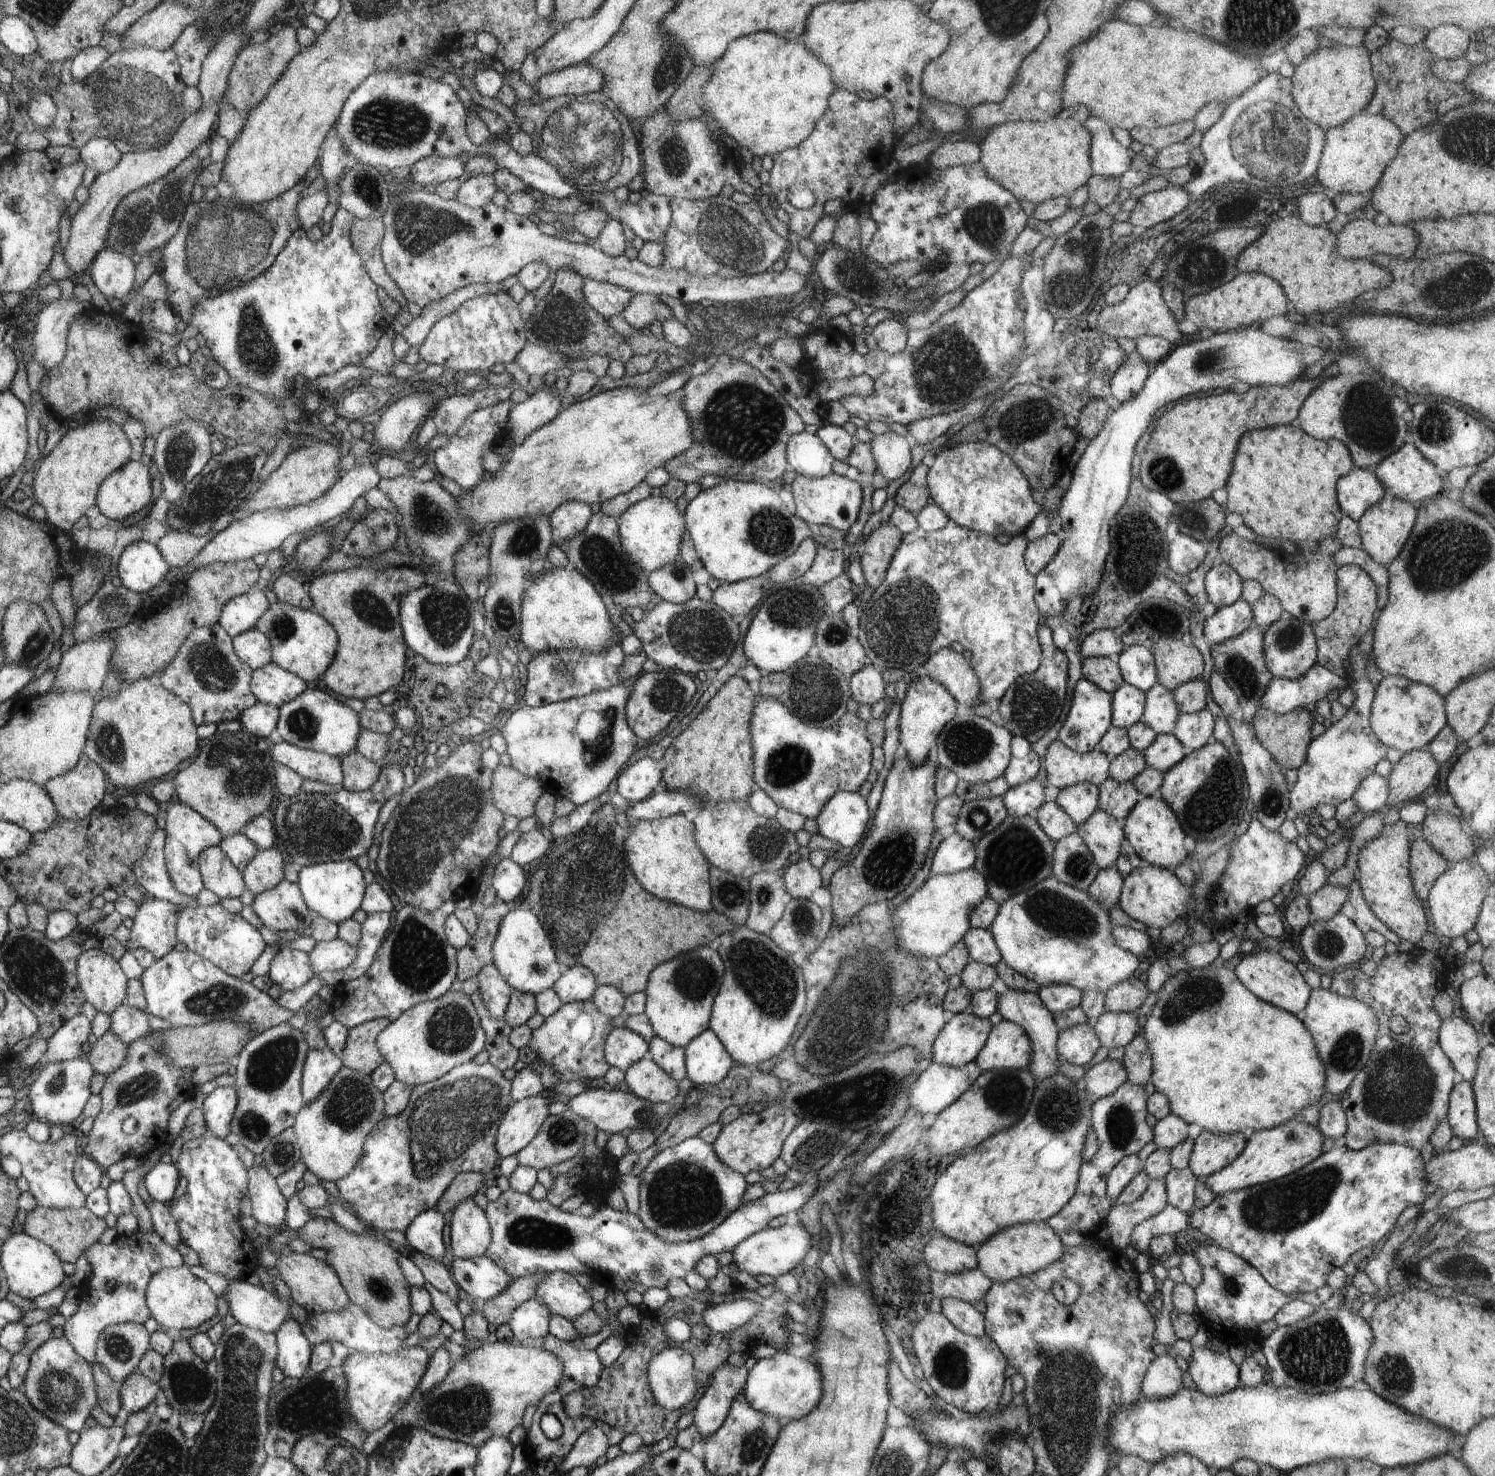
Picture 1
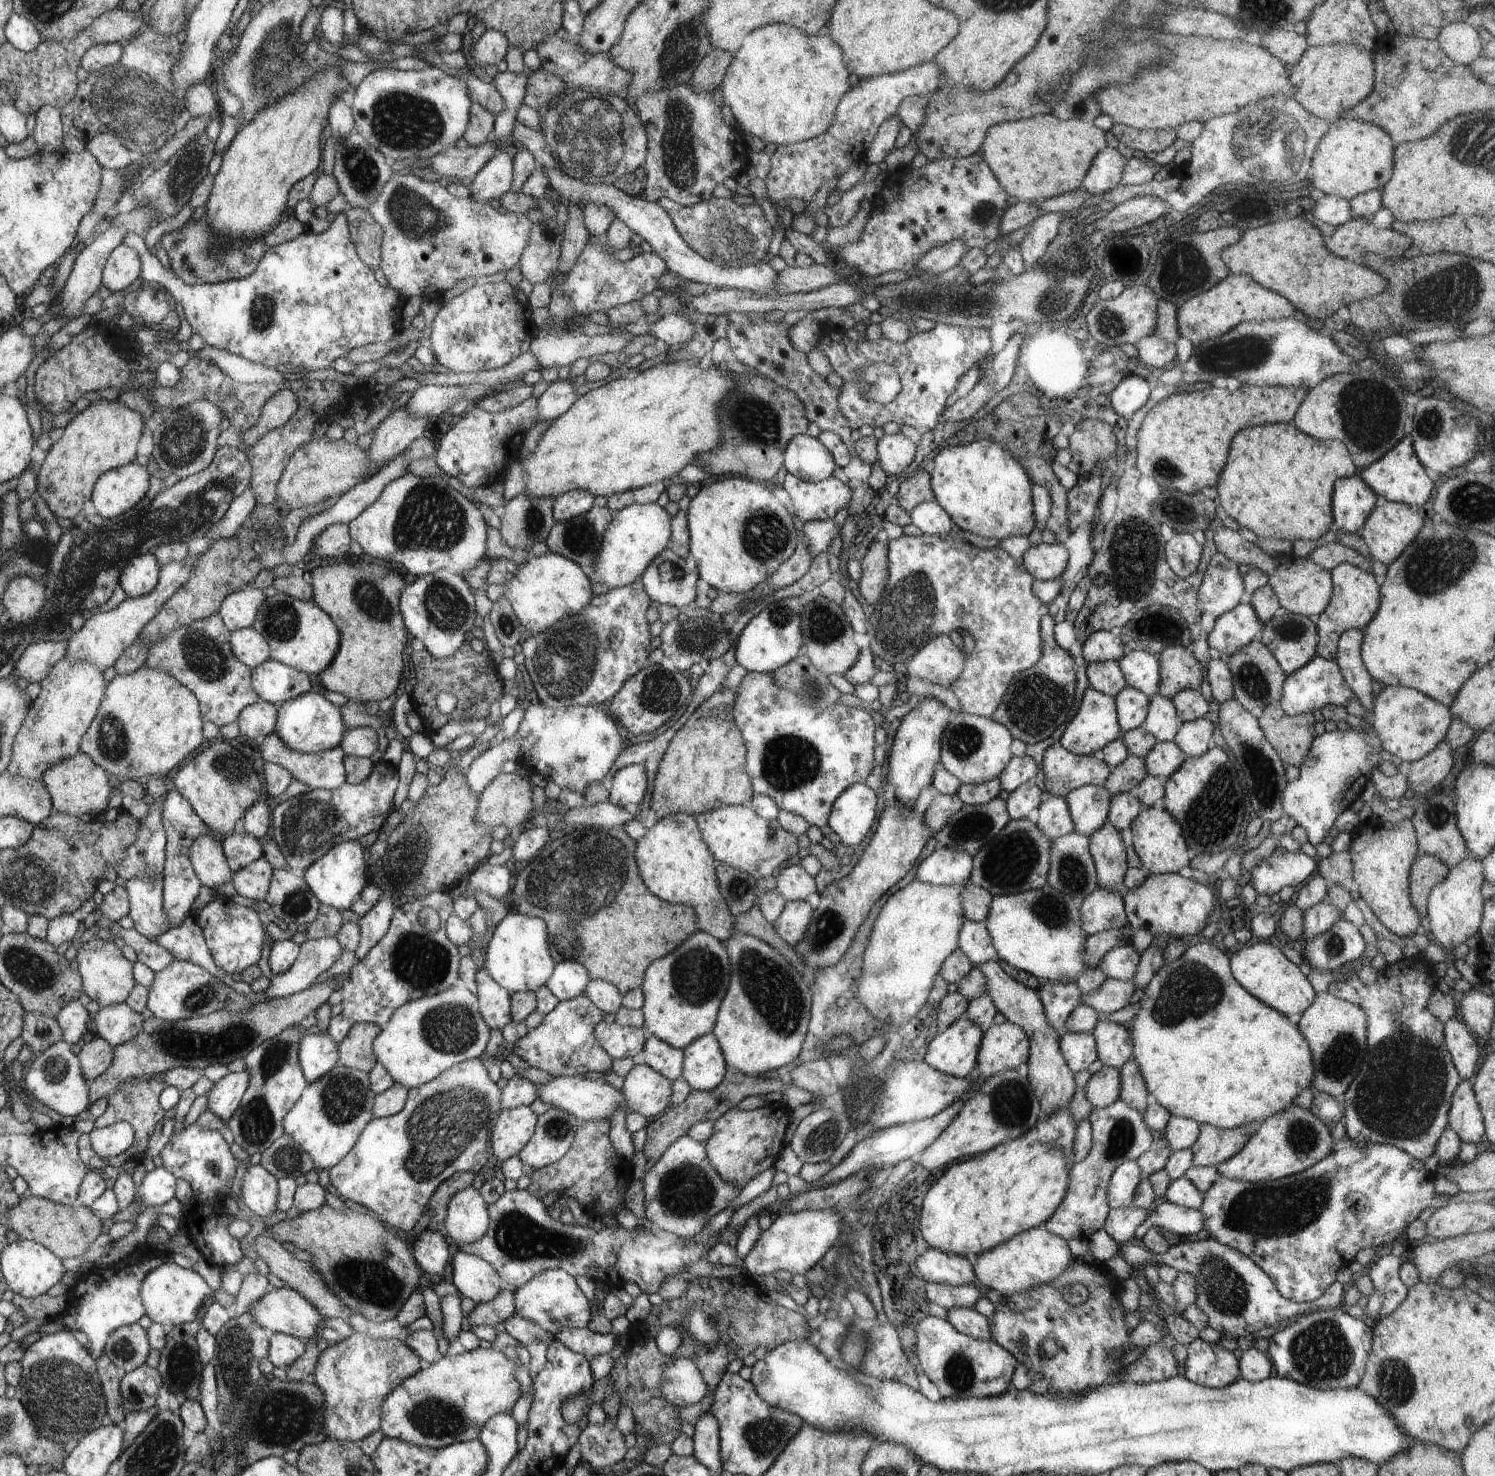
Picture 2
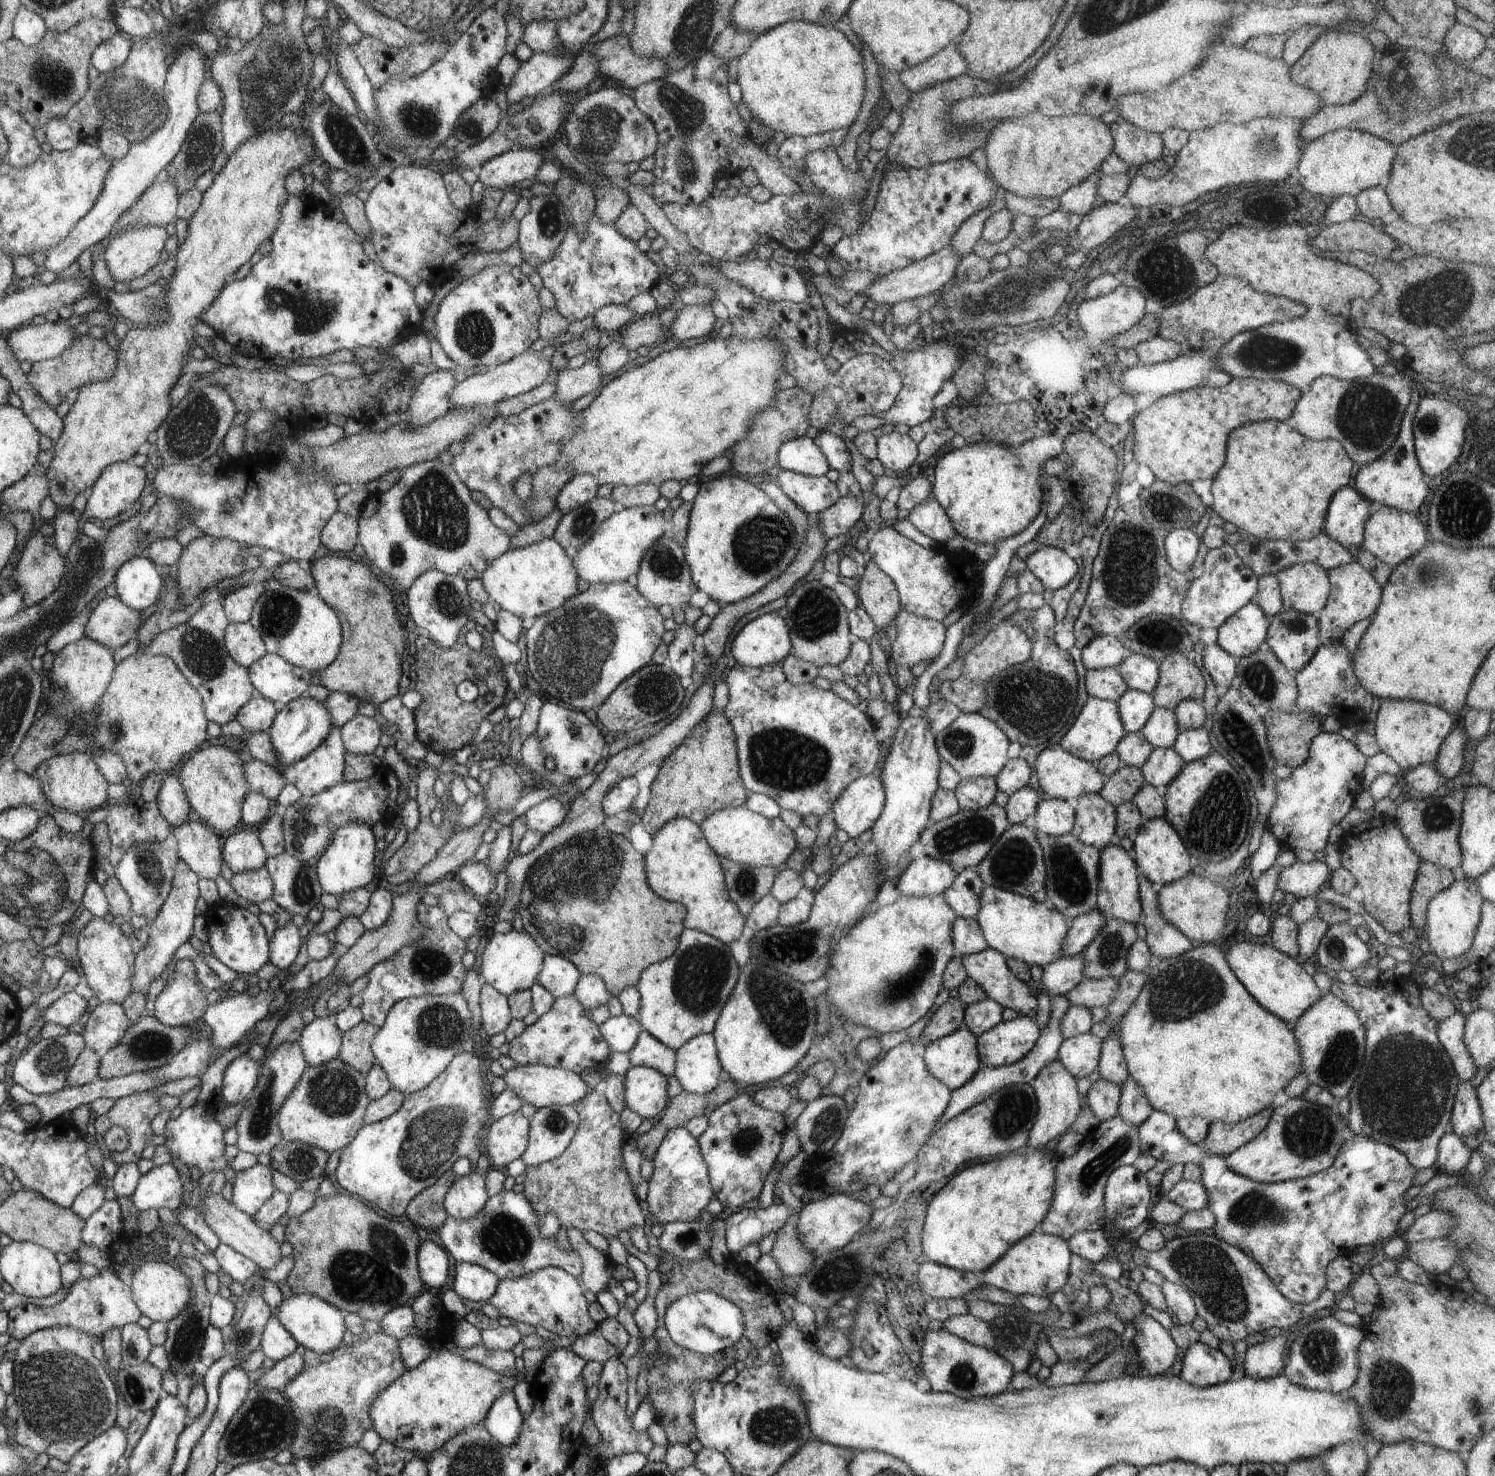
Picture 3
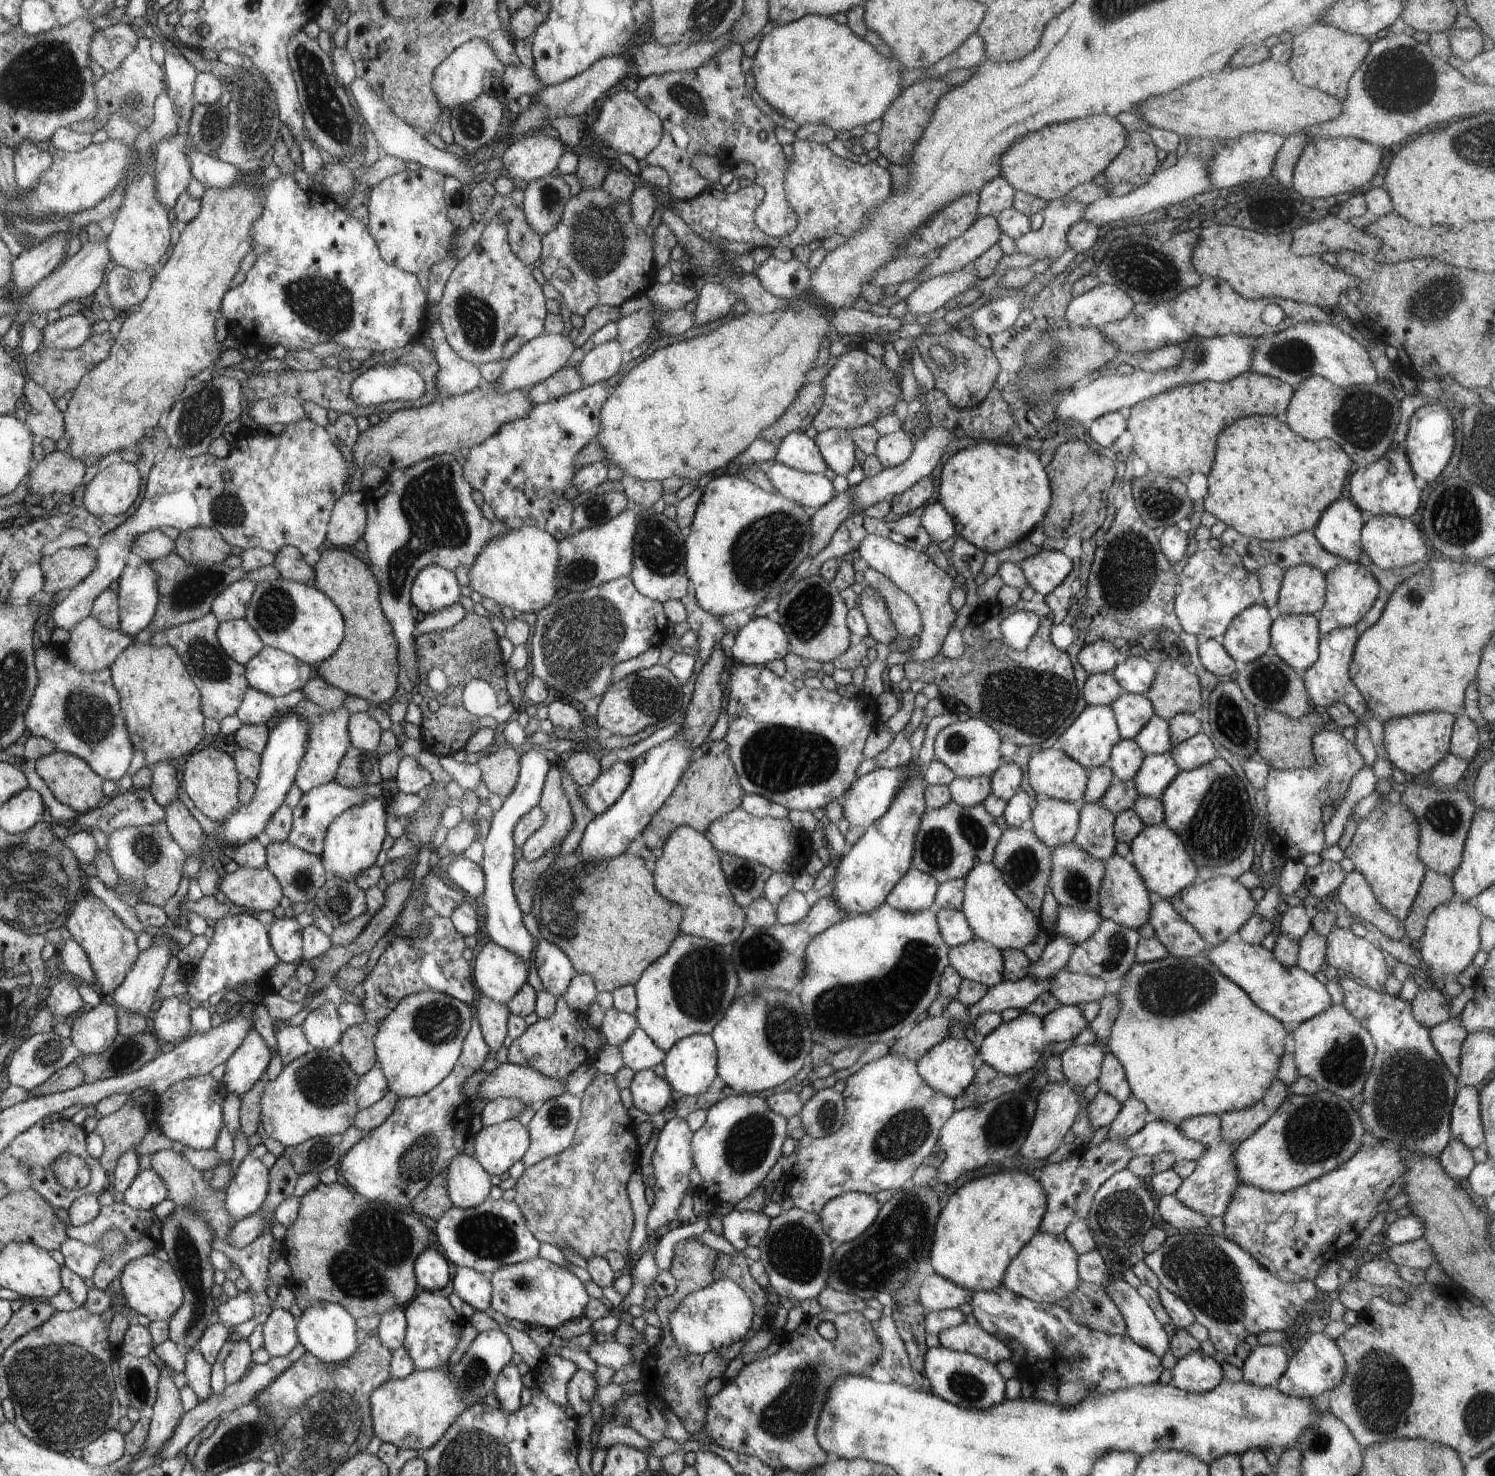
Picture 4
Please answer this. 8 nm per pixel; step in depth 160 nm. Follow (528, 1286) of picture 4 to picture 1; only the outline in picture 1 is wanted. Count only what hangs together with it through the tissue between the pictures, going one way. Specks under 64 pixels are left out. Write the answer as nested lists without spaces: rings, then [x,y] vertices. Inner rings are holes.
[[[566,1271],[547,1274],[540,1281],[535,1294],[543,1300],[550,1315],[562,1315],[572,1322],[588,1313],[594,1304],[588,1290]]]

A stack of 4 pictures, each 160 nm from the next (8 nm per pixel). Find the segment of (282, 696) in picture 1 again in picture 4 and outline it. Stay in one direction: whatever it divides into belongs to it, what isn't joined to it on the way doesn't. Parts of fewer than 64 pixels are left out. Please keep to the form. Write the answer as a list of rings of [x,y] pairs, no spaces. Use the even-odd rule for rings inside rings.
[[[266,646],[245,666],[250,688],[271,697],[284,696],[292,690],[303,690],[312,672],[310,665],[295,655]]]

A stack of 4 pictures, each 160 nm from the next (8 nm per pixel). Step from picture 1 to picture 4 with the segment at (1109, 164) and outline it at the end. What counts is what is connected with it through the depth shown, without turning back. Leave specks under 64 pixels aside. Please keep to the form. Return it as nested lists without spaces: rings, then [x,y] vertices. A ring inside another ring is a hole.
[[[1074,199],[1049,201],[1049,205],[1042,211],[1044,221],[1040,230],[1031,230],[1015,240],[1017,253],[1058,260],[1069,246],[1067,234],[1070,227],[1082,218],[1087,206]]]

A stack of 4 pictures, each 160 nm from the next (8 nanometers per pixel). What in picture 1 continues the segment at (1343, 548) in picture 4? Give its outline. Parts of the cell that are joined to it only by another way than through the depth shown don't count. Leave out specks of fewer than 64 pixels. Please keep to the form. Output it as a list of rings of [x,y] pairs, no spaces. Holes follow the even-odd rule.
[[[1353,468],[1347,475],[1340,477],[1337,482],[1337,501],[1343,514],[1351,516],[1357,521],[1369,506],[1380,502],[1385,493],[1385,486],[1376,476],[1374,468]]]

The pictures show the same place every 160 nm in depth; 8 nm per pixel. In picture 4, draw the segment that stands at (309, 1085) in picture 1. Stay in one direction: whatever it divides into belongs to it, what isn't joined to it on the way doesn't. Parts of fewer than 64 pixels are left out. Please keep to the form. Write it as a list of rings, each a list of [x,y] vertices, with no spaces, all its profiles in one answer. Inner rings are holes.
[[[334,1003],[322,1004],[310,1012],[301,1027],[306,1040],[318,1050],[328,1050],[338,1044],[344,1030]]]

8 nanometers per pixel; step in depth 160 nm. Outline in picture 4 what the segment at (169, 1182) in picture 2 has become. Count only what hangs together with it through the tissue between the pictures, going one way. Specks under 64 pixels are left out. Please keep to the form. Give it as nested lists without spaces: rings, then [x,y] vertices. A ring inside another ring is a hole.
[[[154,1169],[140,1171],[134,1182],[124,1192],[122,1200],[129,1207],[143,1211],[153,1210],[162,1200],[168,1198],[164,1180]]]

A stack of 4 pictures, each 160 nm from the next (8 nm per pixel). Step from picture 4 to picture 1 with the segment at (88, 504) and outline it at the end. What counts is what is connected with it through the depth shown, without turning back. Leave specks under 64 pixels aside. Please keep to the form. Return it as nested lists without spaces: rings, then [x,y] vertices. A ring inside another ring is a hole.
[[[140,461],[127,462],[103,481],[98,510],[115,526],[152,500],[150,474]]]

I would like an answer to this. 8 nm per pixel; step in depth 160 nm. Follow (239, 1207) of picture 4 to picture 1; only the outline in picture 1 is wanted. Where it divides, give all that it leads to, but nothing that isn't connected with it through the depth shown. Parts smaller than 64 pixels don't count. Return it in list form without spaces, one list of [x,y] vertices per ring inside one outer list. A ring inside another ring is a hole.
[[[253,1166],[249,1170],[249,1193],[251,1207],[253,1208],[253,1217],[260,1224],[267,1224],[272,1229],[282,1229],[286,1226],[287,1199],[279,1184],[272,1178],[271,1171],[266,1170],[264,1166]]]

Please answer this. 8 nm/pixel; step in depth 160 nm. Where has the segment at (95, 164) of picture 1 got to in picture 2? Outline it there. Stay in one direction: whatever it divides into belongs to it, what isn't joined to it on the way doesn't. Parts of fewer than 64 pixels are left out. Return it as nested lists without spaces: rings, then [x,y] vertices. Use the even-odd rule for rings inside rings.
[[[113,132],[99,134],[85,143],[85,150],[99,159],[100,166],[118,171],[134,162],[134,152]]]

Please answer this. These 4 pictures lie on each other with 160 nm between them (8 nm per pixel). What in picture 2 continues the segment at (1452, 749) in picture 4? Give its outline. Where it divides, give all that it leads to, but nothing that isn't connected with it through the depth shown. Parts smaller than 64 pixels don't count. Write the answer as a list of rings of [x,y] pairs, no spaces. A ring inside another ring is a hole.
[[[1444,740],[1425,757],[1402,761],[1397,766],[1397,772],[1407,781],[1407,790],[1424,794],[1440,784],[1452,770],[1453,752]]]

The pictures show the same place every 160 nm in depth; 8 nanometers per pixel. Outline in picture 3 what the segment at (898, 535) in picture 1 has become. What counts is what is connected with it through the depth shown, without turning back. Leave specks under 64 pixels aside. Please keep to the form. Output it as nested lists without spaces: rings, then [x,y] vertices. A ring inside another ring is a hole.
[[[868,558],[855,592],[860,606],[885,636],[887,626],[900,613],[900,599],[894,581]]]

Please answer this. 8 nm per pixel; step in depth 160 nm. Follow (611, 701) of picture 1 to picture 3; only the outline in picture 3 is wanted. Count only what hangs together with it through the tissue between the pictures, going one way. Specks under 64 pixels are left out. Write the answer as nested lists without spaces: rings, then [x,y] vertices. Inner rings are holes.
[[[544,703],[539,712],[535,733],[540,740],[545,758],[550,756],[556,764],[555,770],[568,776],[572,781],[584,774],[590,774],[596,762],[600,762],[606,756],[606,740],[602,732],[582,711],[574,712],[574,709],[562,708],[562,705]]]

